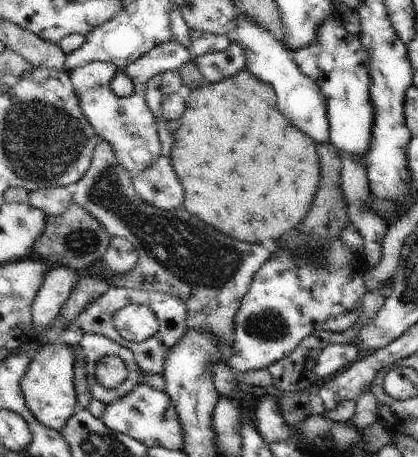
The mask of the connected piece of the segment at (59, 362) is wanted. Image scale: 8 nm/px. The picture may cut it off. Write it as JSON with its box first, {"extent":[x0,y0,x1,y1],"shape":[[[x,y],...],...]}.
{"extent":[20,343,76,431],"shape":[[[68,343],[42,345],[36,352],[20,379],[25,405],[40,424],[59,431],[76,412],[74,391],[74,349]]]}

